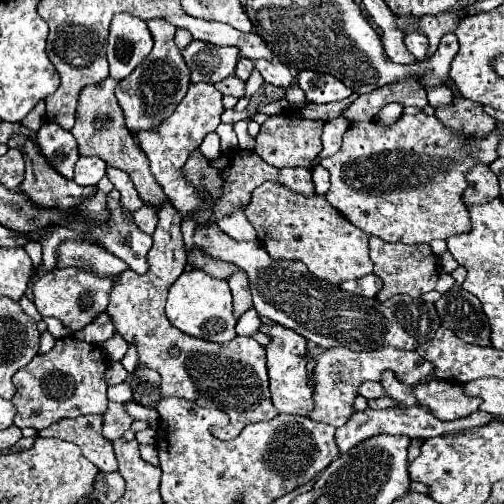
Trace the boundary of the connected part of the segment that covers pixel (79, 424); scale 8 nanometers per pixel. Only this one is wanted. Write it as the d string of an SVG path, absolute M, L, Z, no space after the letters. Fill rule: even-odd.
M79 415L75 419L57 421L51 427L39 431L39 435L57 437L79 445L83 455L93 465L97 465L97 469L111 473L117 471L117 459L113 453L113 443L103 437L101 429L103 429L101 415Z

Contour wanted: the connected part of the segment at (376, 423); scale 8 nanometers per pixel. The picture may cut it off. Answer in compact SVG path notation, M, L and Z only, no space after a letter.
M413 405L413 407L395 407L395 409L381 409L381 411L373 411L373 409L365 409L355 413L355 417L351 417L343 427L337 429L335 433L335 443L339 447L339 453L347 453L351 447L355 447L359 441L373 437L377 433L403 433L407 437L421 437L421 439L429 439L429 437L439 437L439 435L447 435L453 433L457 429L469 429L469 427L479 427L485 425L489 421L493 421L493 417L489 413L473 413L469 417L463 417L459 421L439 421L435 415L425 413L427 409L421 405Z

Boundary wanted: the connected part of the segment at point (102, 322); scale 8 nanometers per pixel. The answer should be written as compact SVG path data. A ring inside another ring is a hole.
M101 313L93 323L89 323L89 325L83 327L83 329L79 329L79 331L75 333L75 337L81 339L81 341L87 341L87 343L91 343L91 345L99 345L99 343L103 343L105 339L109 339L113 333L115 333L115 327L113 327L109 315L107 315L107 313Z

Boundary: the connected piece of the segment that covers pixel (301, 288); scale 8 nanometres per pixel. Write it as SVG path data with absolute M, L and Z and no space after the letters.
M204 192L204 196L208 209L200 213L197 219L182 221L185 223L182 224L181 232L186 253L189 253L190 247L199 246L203 253L209 253L211 257L229 261L245 269L249 278L253 307L259 311L259 315L263 315L260 316L263 323L273 324L275 321L303 335L307 341L317 343L323 349L341 345L353 351L373 351L383 345L393 345L405 351L417 349L419 345L431 341L435 331L439 329L439 317L433 305L441 297L439 292L433 290L421 296L424 300L423 317L421 317L421 299L395 295L387 301L377 301L351 295L343 291L339 285L327 283L311 275L301 261L285 261L285 259L275 261L259 241L241 243L227 237L214 220L212 213L214 201L207 192Z

